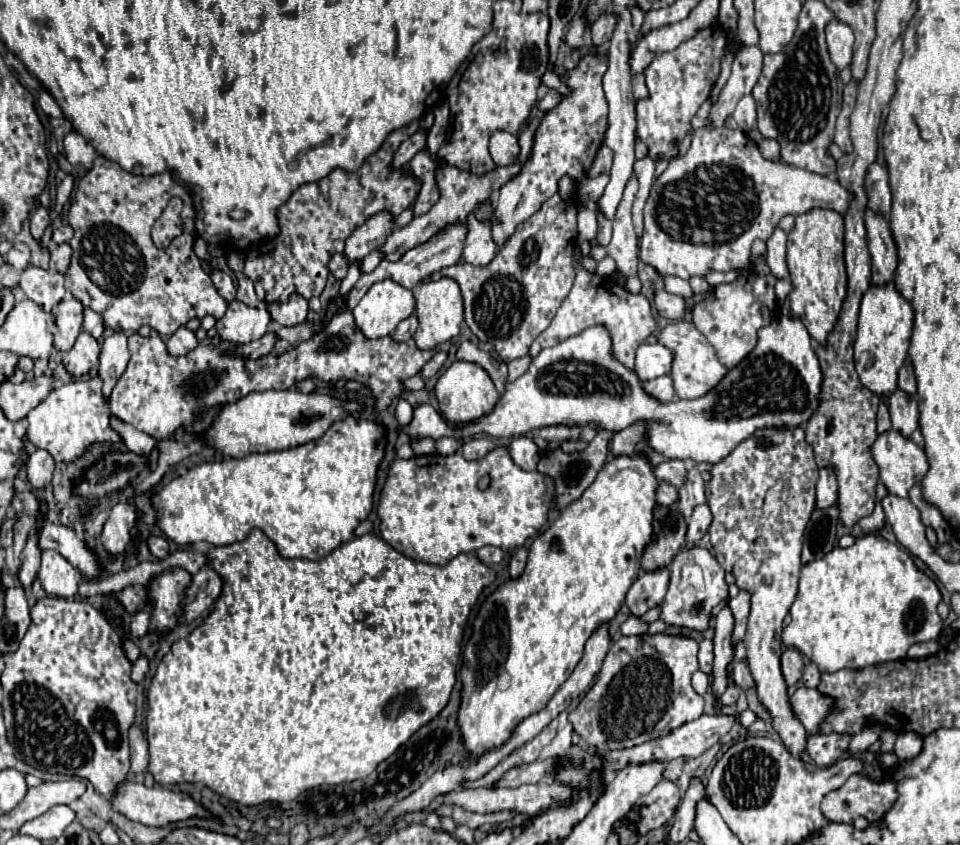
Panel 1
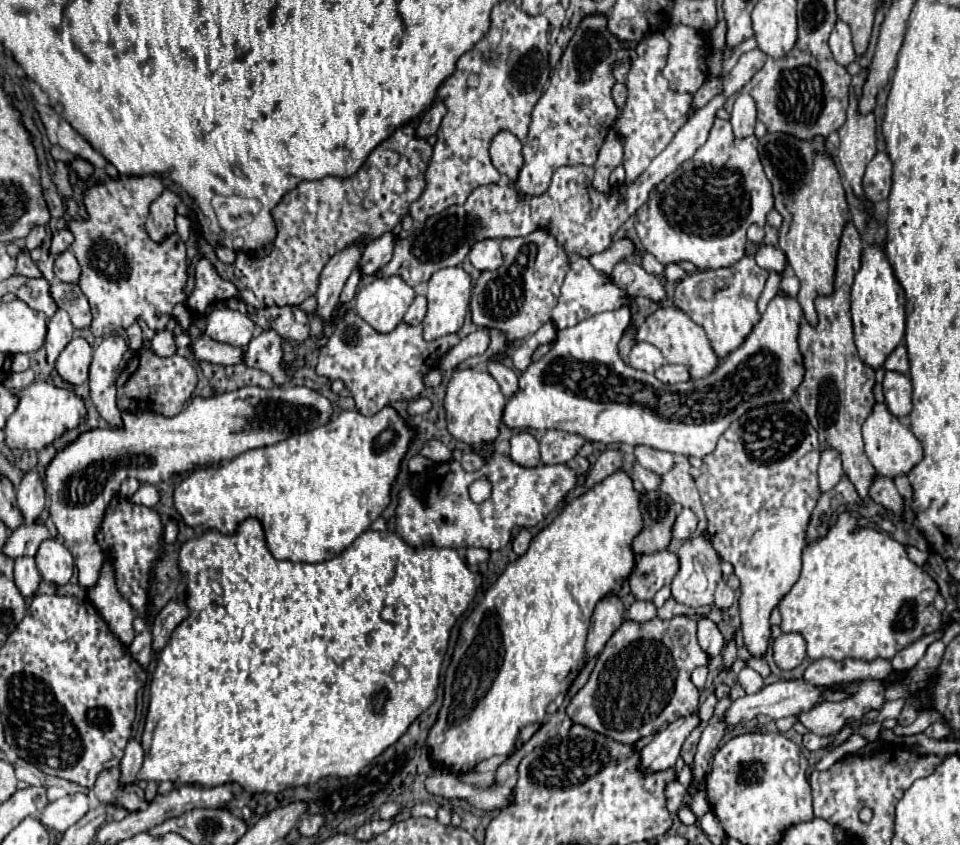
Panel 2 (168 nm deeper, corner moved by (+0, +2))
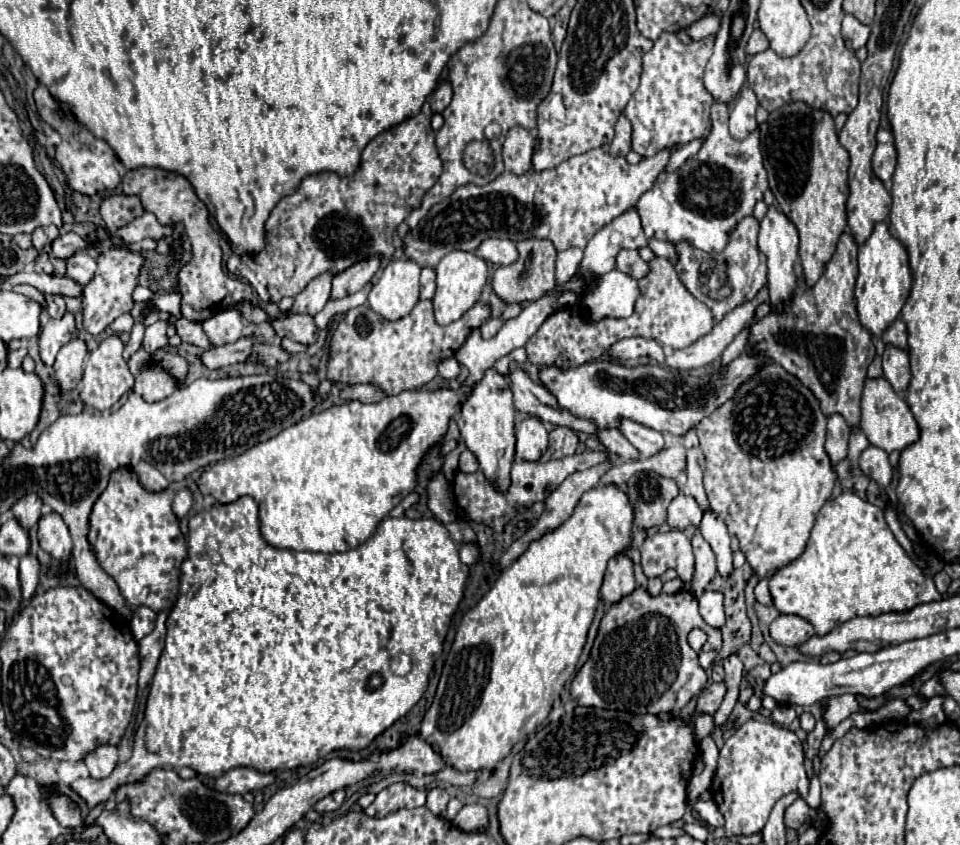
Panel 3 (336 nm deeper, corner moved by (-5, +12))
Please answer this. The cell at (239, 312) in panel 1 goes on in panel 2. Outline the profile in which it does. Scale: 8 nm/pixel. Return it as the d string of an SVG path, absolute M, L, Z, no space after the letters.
M216 309L208 315L204 333L220 343L246 347L254 337L254 329L256 325L248 315L232 309Z

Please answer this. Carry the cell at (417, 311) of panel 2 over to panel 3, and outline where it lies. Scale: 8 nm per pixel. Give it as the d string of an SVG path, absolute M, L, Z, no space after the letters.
M423 267L421 271L421 299L431 299L435 293L435 271L431 267Z

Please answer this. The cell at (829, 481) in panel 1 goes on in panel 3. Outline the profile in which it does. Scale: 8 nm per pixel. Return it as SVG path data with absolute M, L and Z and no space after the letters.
M839 413L827 417L827 441L825 451L831 457L831 463L837 465L841 459L847 457L847 439L849 439L849 425Z

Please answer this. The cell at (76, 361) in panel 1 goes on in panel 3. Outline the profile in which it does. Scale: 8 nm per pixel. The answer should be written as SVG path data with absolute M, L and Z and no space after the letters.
M73 337L65 347L61 347L55 365L53 365L53 377L61 393L77 389L81 377L83 377L83 359L87 357L85 341Z

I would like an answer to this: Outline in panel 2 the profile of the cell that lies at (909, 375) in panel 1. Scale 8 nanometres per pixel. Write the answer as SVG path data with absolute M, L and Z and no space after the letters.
M898 345L896 347L896 351L886 359L884 369L886 371L896 371L896 373L902 373L902 375L908 375L910 363L908 363L908 353L906 353L906 347L904 345Z

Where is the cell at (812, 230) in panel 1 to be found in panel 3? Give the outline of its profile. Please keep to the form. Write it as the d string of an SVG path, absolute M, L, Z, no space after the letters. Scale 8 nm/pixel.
M799 101L769 113L769 119L759 125L759 131L769 187L781 211L799 229L799 259L805 281L813 287L823 275L823 267L835 253L835 245L847 227L845 199L849 197L849 153L837 139L833 117L827 111L811 109L807 103Z

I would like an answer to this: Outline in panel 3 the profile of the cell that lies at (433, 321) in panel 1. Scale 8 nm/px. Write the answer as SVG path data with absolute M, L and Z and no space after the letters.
M451 251L439 261L435 271L437 271L437 291L433 297L435 319L439 325L447 325L457 321L467 309L471 309L479 301L481 291L487 283L487 275L489 275L487 263L485 259L477 257L471 251Z

